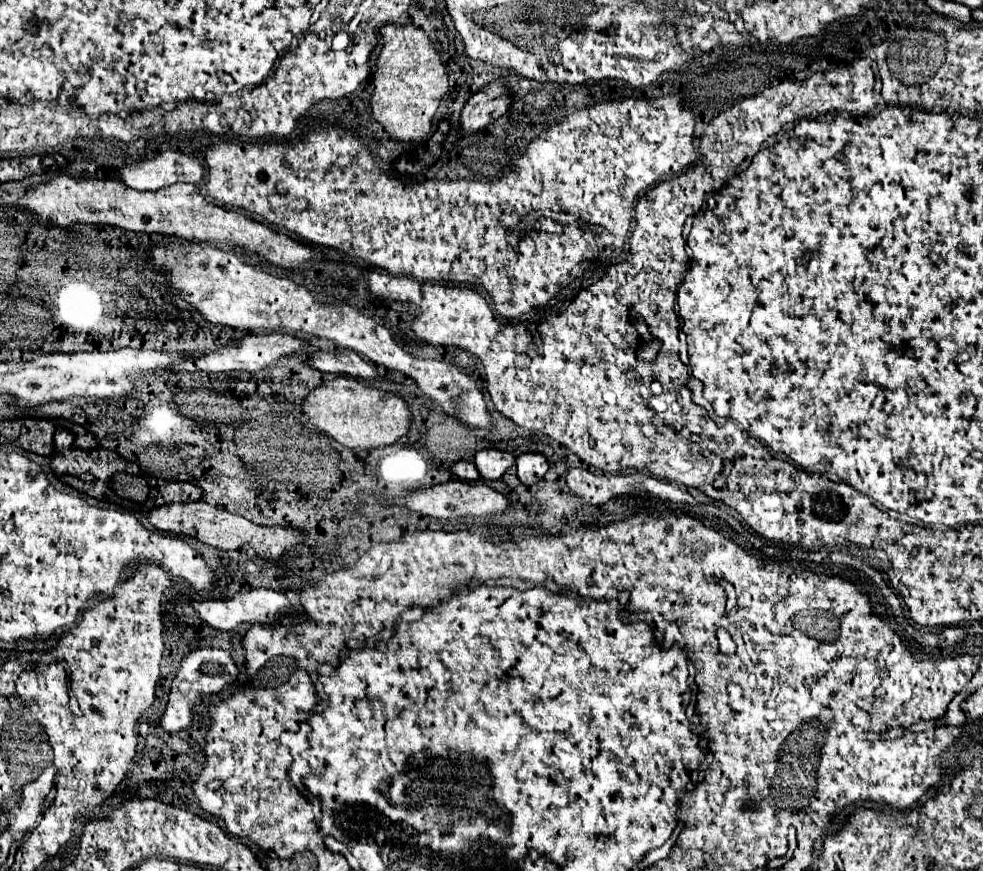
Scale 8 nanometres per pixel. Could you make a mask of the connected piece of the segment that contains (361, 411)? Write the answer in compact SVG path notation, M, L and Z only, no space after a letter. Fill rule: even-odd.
M351 377L325 381L323 385L315 387L303 403L303 413L317 429L321 429L337 443L349 449L375 449L391 445L401 435L405 435L411 425L411 413L401 397L385 389L363 385L361 381L357 383ZM337 381L347 381L347 383L337 383Z

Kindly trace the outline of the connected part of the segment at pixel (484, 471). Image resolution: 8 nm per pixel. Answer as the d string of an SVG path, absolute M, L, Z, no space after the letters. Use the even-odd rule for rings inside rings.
M483 449L475 455L475 465L483 479L501 479L503 473L515 463L515 457L497 449Z

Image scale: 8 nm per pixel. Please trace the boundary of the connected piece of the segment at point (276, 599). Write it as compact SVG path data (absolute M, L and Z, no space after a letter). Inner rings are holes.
M263 587L251 589L247 593L237 593L229 599L205 599L205 601L195 601L193 607L199 613L199 617L211 625L213 629L221 631L235 631L243 623L275 623L281 611L289 605L285 595Z

